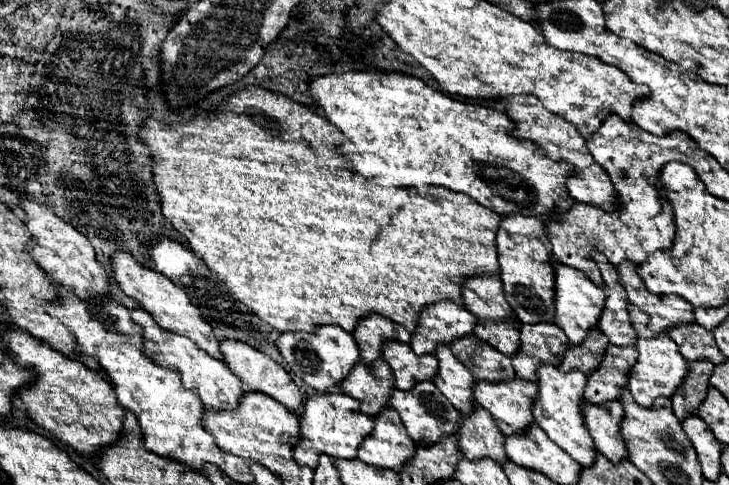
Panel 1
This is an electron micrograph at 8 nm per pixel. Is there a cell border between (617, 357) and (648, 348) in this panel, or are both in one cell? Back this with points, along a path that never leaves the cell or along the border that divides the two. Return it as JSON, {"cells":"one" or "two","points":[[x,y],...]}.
{"cells":"two","points":[[628,389],[628,375],[631,373],[632,367],[635,365],[636,359],[638,359],[638,350],[636,349],[636,346]]}

